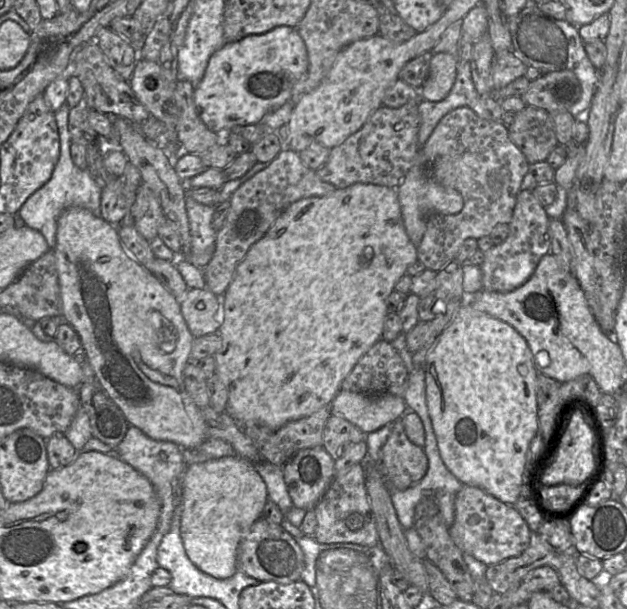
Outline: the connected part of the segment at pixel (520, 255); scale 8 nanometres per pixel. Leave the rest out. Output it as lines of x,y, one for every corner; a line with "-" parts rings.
520,190
509,223
509,235
506,240
493,245
484,252
482,271
483,290
489,292
510,292
534,273
540,259
551,250
548,234
549,217
546,209
540,205
531,190

